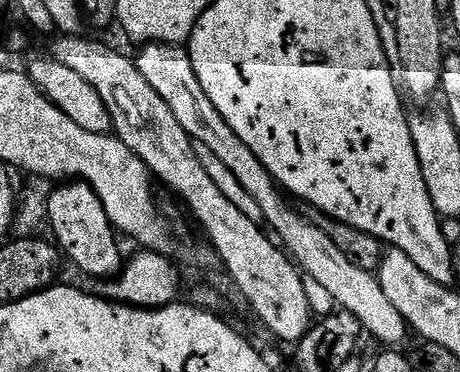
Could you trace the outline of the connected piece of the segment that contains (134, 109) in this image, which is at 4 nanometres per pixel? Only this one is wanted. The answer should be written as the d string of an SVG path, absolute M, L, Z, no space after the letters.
M59 34L51 41L50 59L69 66L69 70L77 70L77 74L101 94L111 115L114 135L145 162L158 181L164 180L187 203L188 210L208 236L204 237L215 249L218 261L227 267L232 282L251 303L260 322L283 340L300 340L313 320L300 269L256 221L245 218L245 214L217 190L217 182L209 178L205 166L201 166L201 158L197 158L191 136L185 134L181 122L173 118L173 110L165 106L165 98L145 82L145 74L137 70L134 59L99 40L86 40L83 34Z

